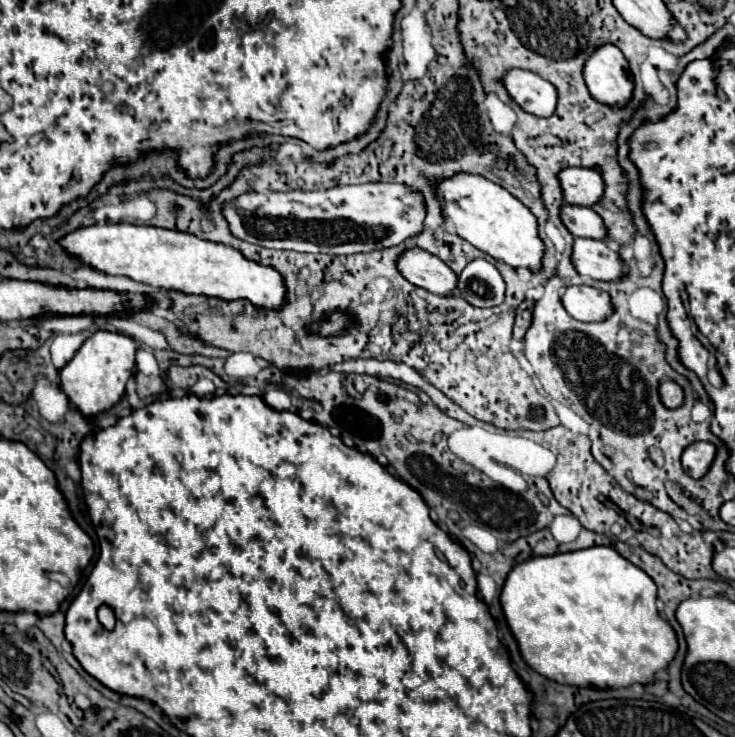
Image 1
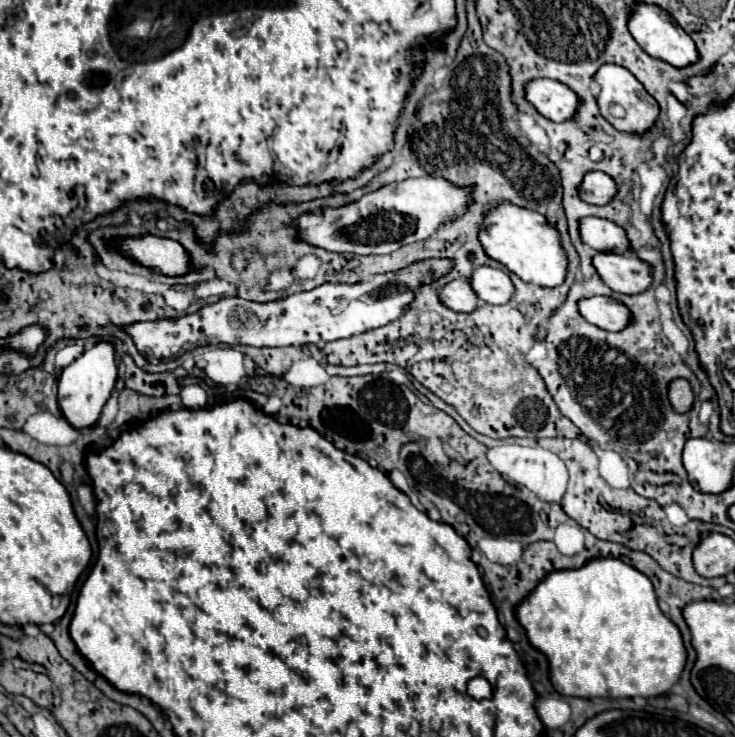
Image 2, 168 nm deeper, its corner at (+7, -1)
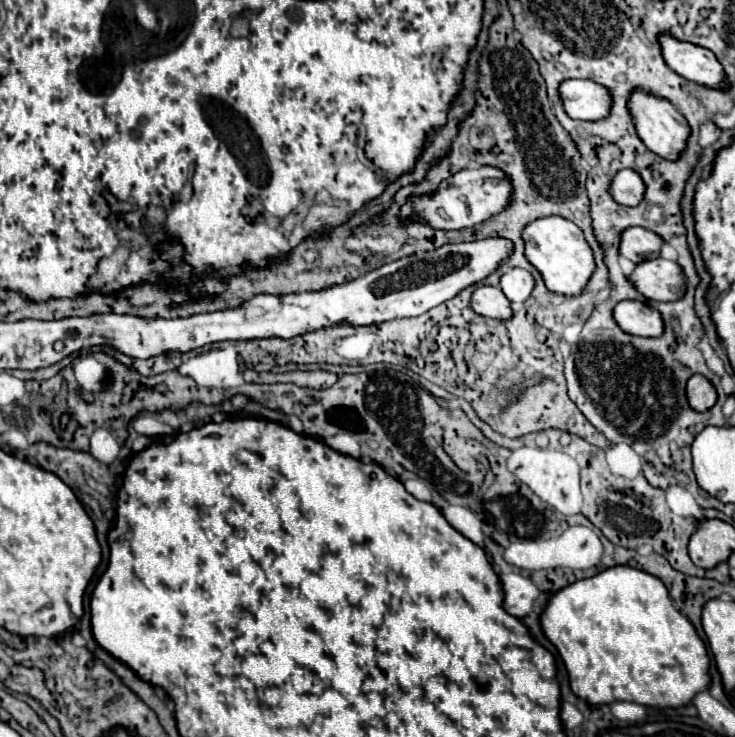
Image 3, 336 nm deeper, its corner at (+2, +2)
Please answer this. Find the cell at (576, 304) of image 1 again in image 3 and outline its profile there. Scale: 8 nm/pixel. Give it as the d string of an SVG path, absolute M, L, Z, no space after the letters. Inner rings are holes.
M625 300L615 306L613 312L617 324L623 332L641 338L659 338L665 332L665 322L659 310L645 302Z

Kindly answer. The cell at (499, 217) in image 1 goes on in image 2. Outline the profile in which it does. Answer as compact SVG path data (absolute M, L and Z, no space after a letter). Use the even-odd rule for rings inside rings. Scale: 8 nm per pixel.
M500 201L492 205L484 213L478 241L490 259L506 265L508 271L516 273L526 283L540 287L556 287L564 281L568 261L560 247L556 229L536 211L518 207L510 201Z

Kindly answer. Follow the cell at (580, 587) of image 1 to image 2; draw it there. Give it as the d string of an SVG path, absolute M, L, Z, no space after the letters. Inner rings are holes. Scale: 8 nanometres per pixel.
M594 557L588 559L580 569L560 569L560 571L550 571L526 597L524 601L516 607L516 619L518 623L524 627L528 641L534 649L538 649L540 653L546 655L548 659L548 677L552 687L560 693L560 695L572 695L572 697L608 697L608 699L618 699L618 697L656 697L656 695L664 695L680 677L684 663L686 663L686 649L682 645L682 635L678 631L678 627L660 611L658 603L656 603L656 593L654 587L650 583L650 579L640 573L638 569L634 569L632 565L626 565L620 559L612 559L612 557Z

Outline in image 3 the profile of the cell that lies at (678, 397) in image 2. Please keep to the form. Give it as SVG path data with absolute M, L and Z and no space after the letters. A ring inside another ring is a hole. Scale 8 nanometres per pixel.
M695 374L687 382L687 400L693 410L707 412L717 402L717 390L705 376Z

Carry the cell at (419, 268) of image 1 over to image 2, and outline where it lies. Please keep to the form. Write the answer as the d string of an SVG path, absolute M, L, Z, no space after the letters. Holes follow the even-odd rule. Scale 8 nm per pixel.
M460 279L446 283L438 291L438 297L440 297L442 305L450 307L452 311L470 313L478 305L476 295L472 295L472 287L468 287L468 281L460 281Z

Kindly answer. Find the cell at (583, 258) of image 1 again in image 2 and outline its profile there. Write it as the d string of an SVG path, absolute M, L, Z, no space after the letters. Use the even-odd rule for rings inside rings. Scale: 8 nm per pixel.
M596 253L592 265L598 277L616 293L642 293L652 283L648 263L636 259L632 253Z

